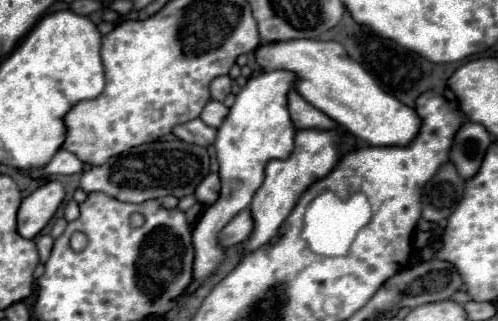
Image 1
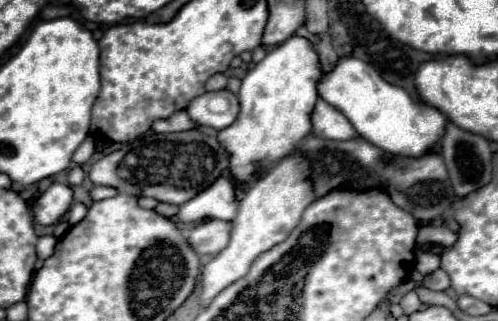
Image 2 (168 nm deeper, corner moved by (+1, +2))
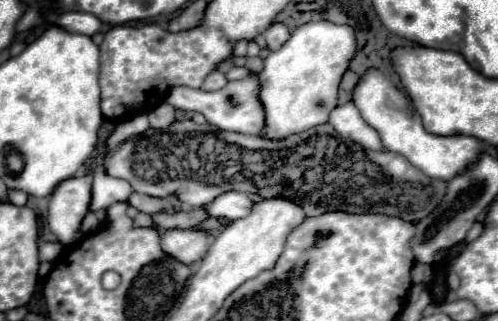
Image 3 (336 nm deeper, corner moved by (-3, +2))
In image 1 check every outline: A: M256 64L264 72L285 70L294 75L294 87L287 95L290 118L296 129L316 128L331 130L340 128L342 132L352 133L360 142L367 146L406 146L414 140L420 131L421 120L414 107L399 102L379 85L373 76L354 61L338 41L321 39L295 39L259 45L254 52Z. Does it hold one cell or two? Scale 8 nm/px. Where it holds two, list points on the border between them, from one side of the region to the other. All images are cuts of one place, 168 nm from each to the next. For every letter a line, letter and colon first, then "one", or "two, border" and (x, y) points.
A: two, border (292, 89), (323, 111), (340, 127)

